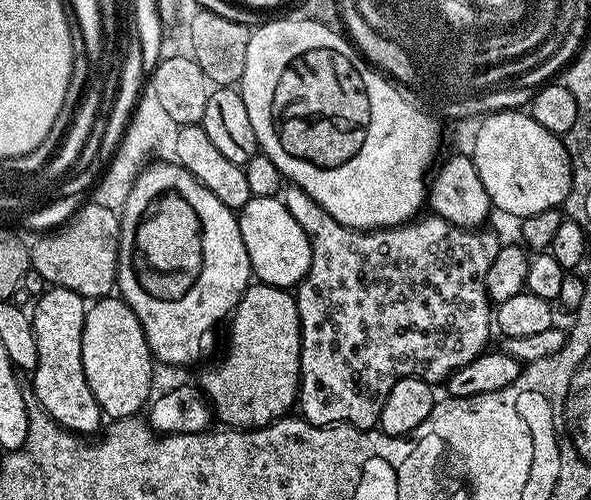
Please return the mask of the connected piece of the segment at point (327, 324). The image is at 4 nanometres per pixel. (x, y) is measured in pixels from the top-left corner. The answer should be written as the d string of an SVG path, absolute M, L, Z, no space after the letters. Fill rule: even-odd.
M288 185L283 188L282 201L286 205L290 217L294 217L294 221L298 221L298 225L302 225L312 250L310 269L294 291L296 308L300 318L298 411L300 407L299 414L308 423L313 423L315 427L347 425L358 428L375 428L380 421L382 405L386 405L386 397L398 381L402 381L411 375L419 375L427 383L440 385L460 367L466 366L468 362L474 361L485 353L489 346L487 343L492 331L494 335L494 307L489 300L488 290L486 289L486 273L490 269L490 265L494 265L494 257L500 252L502 246L502 240L494 232L488 231L489 229L455 227L450 221L431 213L425 214L425 219L417 217L409 222L401 223L399 227L381 227L379 229L347 227L338 221L334 221L334 217L330 217L330 213L326 213L326 209L322 209L322 205L318 205L318 201L314 201L314 197L310 197L310 193L306 193L301 187L295 185ZM348 327L356 329L356 331L346 335L342 329L348 329ZM362 329L366 329L366 335L360 333Z

